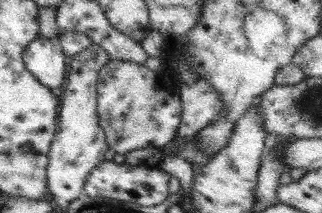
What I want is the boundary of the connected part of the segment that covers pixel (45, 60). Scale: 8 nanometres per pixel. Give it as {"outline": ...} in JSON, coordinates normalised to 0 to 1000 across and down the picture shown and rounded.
{"outline":[[[118,169],[71,235],[78,315],[134,404],[189,427],[211,347],[211,263],[177,183]]]}

